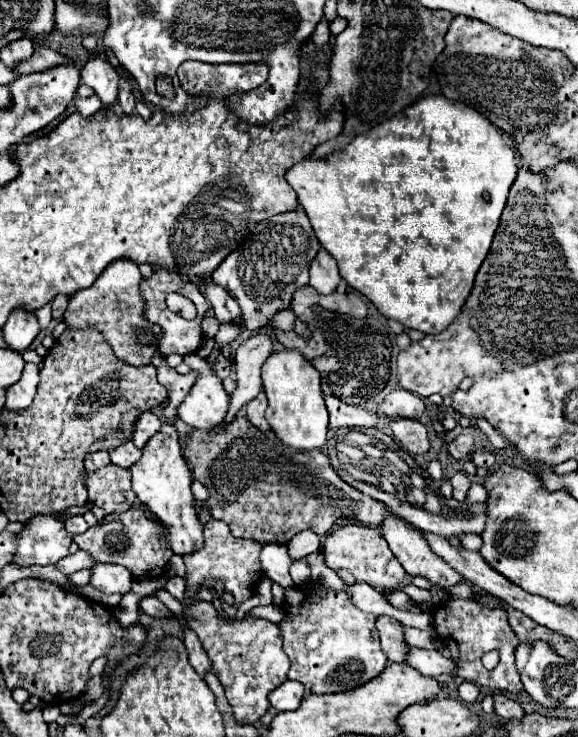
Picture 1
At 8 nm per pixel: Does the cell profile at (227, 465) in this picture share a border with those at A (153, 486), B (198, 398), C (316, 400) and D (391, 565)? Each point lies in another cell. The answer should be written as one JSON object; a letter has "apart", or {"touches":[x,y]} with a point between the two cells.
{"A":{"touches":[187,462]},"B":{"touches":[209,428]},"C":{"touches":[290,445]},"D":{"touches":[371,525]}}

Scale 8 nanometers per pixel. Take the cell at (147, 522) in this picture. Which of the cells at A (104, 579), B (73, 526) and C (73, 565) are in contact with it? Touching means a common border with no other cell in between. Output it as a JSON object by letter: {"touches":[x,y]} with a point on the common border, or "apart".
{"A":{"touches":[118,564]},"B":{"touches":[81,532]},"C":{"touches":[88,554]}}

